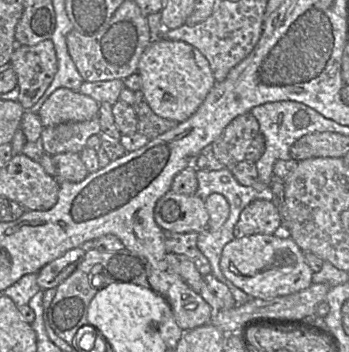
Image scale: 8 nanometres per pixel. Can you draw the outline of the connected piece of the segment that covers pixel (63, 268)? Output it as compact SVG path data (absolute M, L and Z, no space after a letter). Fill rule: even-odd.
M76 247L46 264L37 273L37 283L41 290L56 288L61 284L81 263L84 255L84 249Z

